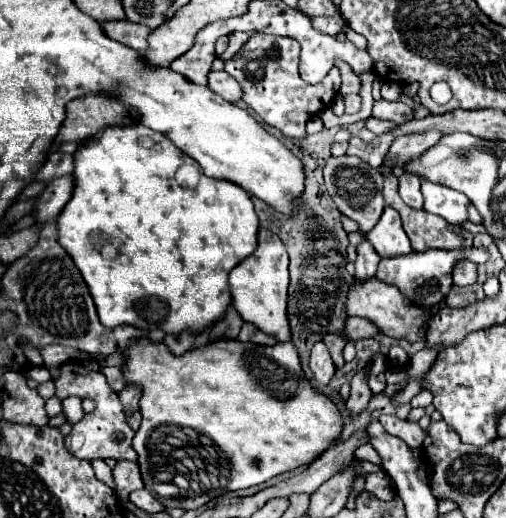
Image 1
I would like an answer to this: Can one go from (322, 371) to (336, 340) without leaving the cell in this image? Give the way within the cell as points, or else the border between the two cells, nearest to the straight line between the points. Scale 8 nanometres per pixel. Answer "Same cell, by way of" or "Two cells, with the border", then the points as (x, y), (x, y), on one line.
Two cells, with the border (323, 341), (325, 342), (325, 345), (328, 347), (329, 353), (331, 354), (331, 359), (333, 360), (333, 363), (335, 364), (335, 367), (338, 370)

